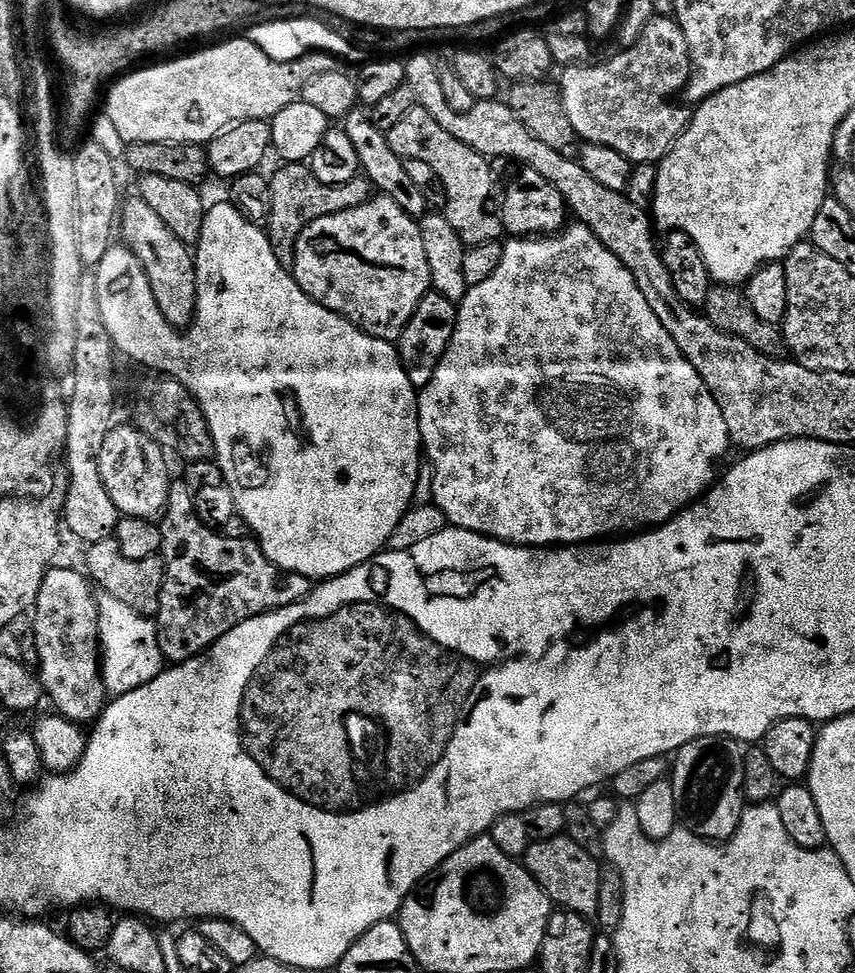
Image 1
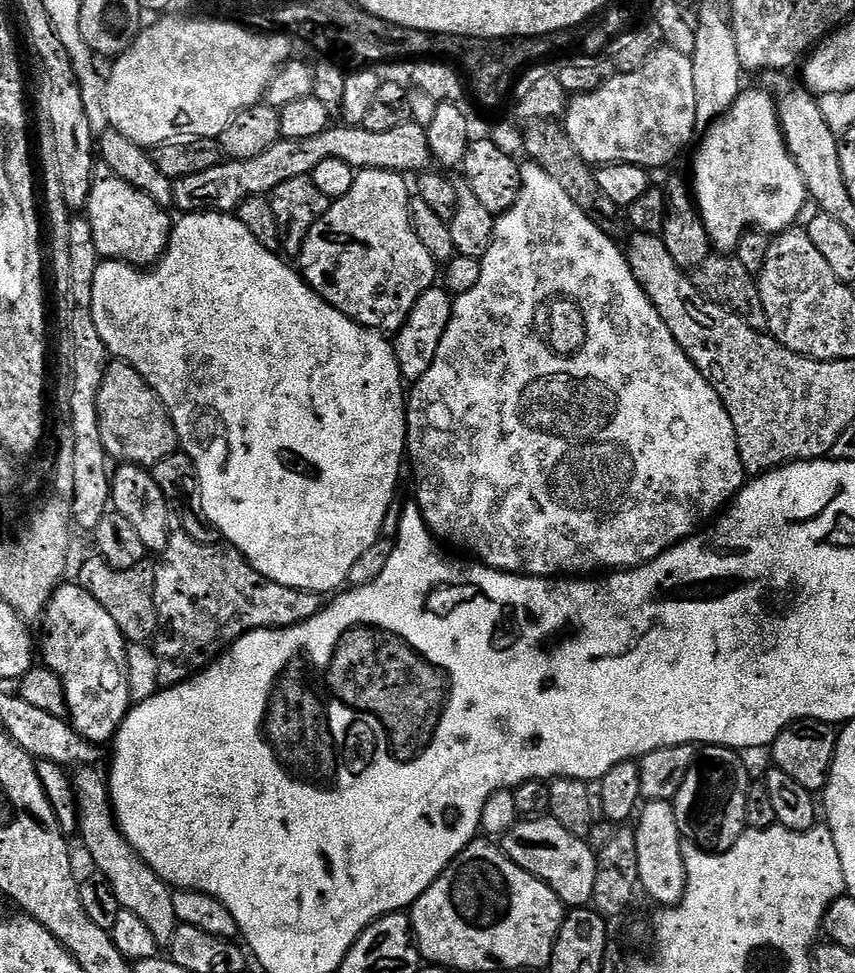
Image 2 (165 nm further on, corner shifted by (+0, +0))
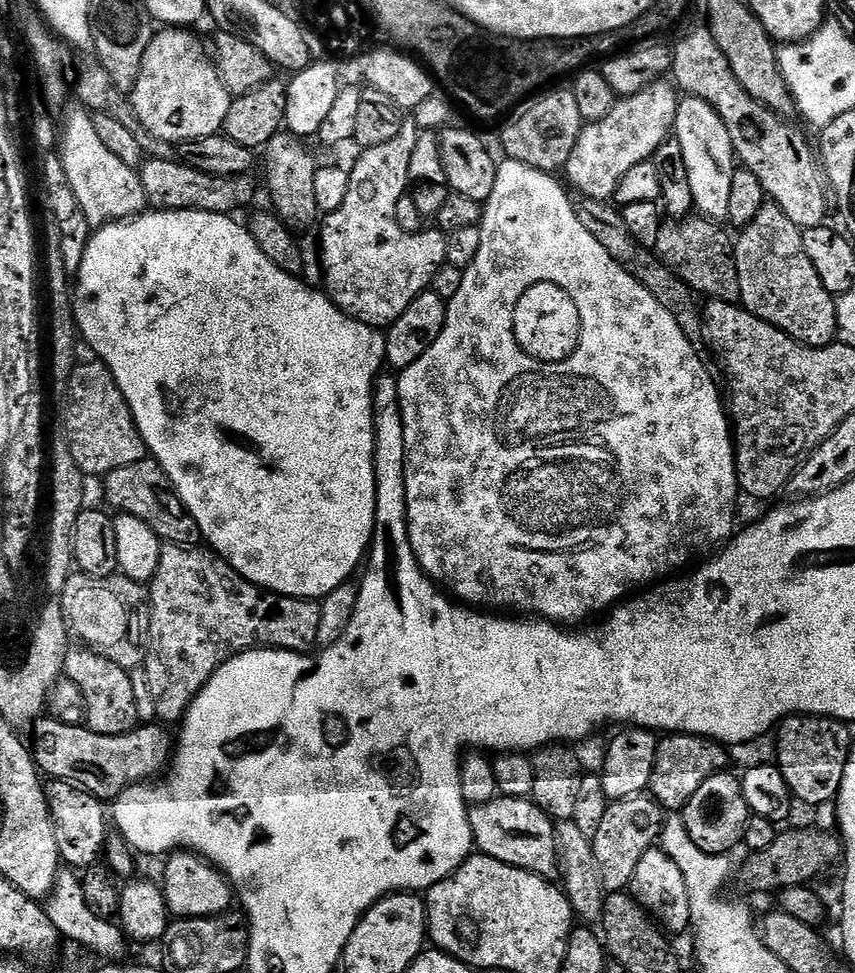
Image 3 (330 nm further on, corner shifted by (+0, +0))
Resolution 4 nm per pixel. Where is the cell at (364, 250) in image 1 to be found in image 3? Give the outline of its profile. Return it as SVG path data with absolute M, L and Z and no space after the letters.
M408 118L400 125L400 132L394 134L394 138L390 138L390 142L382 142L382 146L374 146L373 148L365 148L359 153L360 157L356 160L356 165L350 168L350 190L346 193L346 199L343 200L342 206L338 206L338 210L327 213L323 217L320 228L320 264L324 267L324 284L326 295L345 316L351 320L362 322L366 326L377 330L386 330L396 319L402 314L402 310L406 310L406 306L410 306L410 302L414 302L414 298L418 298L420 292L429 291L432 287L432 279L434 274L438 274L438 270L446 263L446 242L447 235L439 230L421 230L414 233L404 232L396 221L396 207L398 200L406 194L406 181L408 179L408 171L410 170L410 154L414 150L414 142L418 142L420 132L417 129L415 119Z

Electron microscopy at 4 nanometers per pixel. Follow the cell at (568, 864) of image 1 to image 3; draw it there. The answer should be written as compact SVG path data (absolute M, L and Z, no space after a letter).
M497 795L485 804L475 805L469 811L468 821L472 827L472 843L483 855L535 876L552 878L557 875L560 863L554 821L531 799Z

